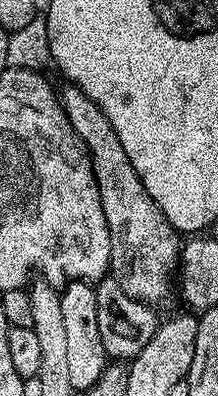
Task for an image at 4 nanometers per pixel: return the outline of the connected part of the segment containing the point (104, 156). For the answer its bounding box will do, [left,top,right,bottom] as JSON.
[58,84,181,304]

